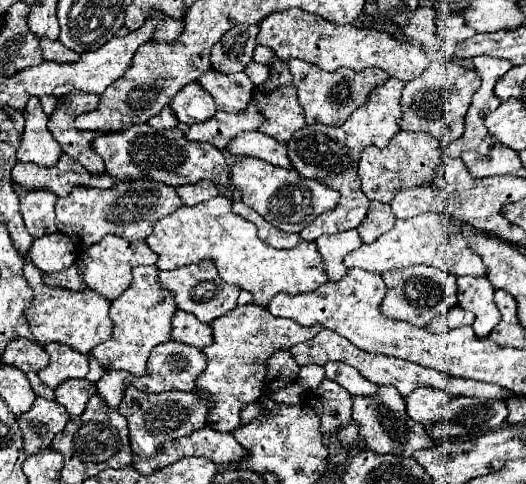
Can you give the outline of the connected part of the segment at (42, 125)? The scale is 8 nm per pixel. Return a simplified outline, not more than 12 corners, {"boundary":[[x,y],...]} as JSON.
{"boundary":[[39,98],[23,110],[17,158],[54,166],[63,150],[47,130]]}

